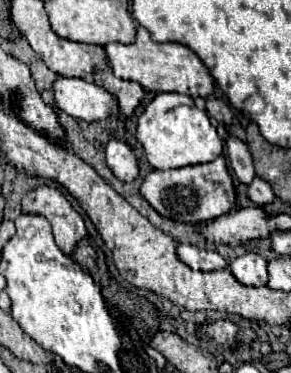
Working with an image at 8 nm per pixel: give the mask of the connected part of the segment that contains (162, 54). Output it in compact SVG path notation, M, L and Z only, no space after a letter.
M137 26L135 40L131 44L121 44L121 42L109 42L103 46L107 54L107 62L117 78L123 80L135 80L139 82L145 90L151 92L181 92L187 96L211 96L213 92L213 78L205 64L199 60L199 56L189 50L183 44L157 44L151 40L151 34L143 28Z

